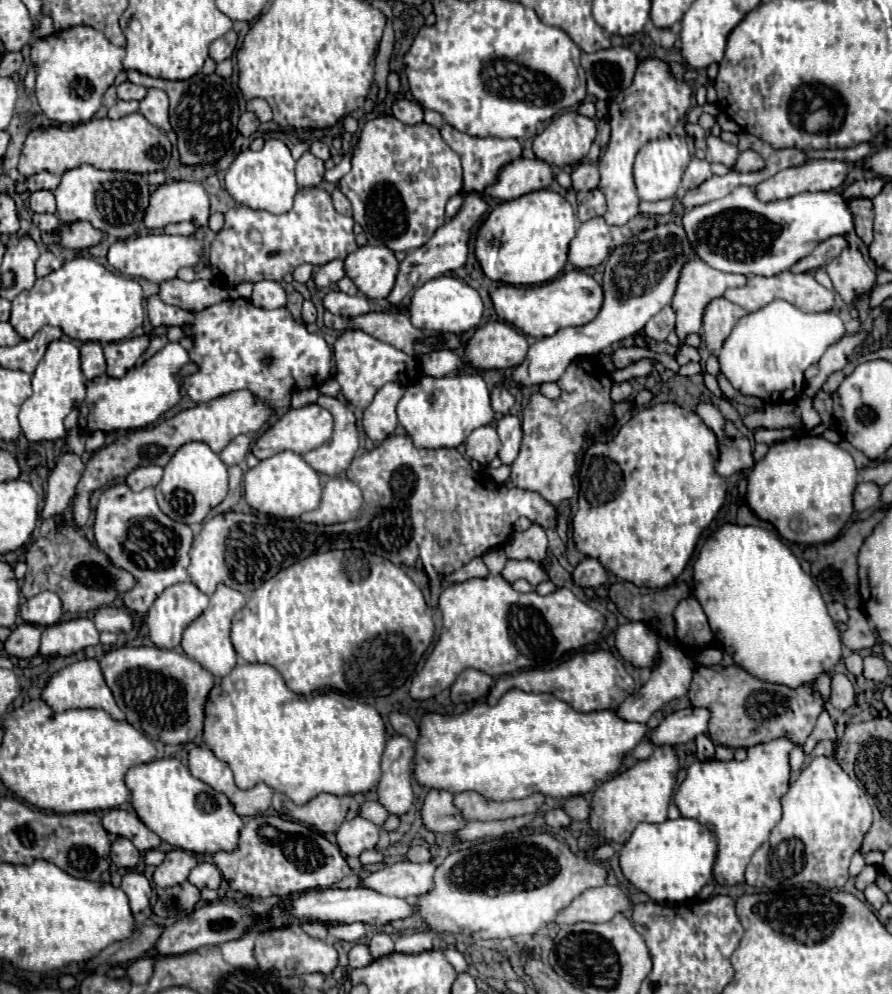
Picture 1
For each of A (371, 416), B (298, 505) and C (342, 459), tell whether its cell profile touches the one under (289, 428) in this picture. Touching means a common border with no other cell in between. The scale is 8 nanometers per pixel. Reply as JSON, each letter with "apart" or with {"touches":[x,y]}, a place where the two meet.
{"A":"apart","B":{"touches":[280,452]},"C":{"touches":[332,427]}}

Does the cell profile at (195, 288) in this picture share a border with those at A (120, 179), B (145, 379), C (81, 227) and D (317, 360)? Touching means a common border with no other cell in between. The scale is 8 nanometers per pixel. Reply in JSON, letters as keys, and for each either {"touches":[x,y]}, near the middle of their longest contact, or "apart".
{"A":"apart","B":"apart","C":"apart","D":{"touches":[188,310]}}

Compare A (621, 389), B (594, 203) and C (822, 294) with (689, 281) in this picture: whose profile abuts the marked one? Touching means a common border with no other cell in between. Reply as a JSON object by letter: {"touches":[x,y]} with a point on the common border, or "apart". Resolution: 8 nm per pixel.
{"A":"apart","B":"apart","C":{"touches":[736,287]}}

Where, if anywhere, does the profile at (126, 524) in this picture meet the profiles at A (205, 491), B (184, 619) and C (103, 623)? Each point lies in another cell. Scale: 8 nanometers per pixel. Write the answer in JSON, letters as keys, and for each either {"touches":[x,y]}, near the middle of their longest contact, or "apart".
{"A":{"touches":[167,515]},"B":{"touches":[162,592]},"C":{"touches":[130,610]}}

